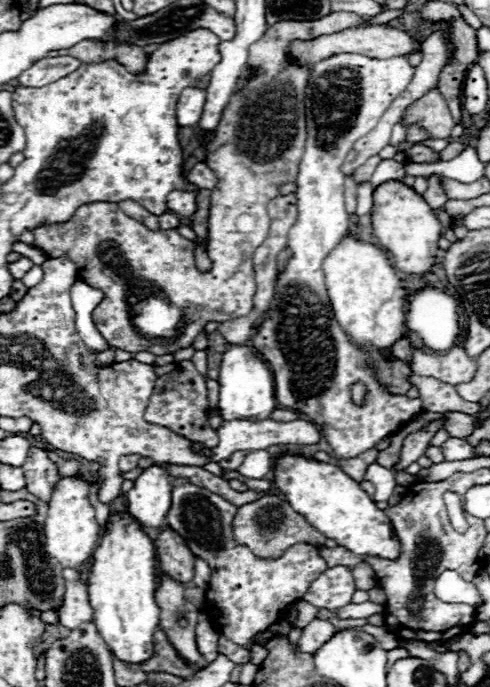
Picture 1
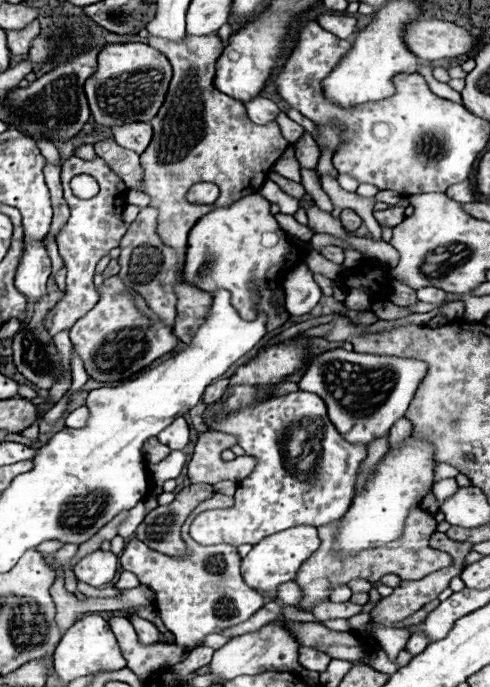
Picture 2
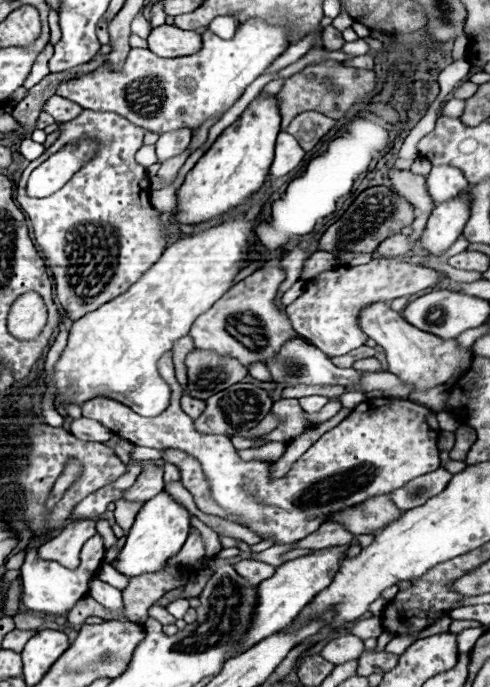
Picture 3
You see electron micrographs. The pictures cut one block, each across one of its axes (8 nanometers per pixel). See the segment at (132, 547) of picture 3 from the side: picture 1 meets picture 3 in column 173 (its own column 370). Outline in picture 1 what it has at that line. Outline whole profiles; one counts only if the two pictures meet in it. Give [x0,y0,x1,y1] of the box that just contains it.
[274,454,400,560]

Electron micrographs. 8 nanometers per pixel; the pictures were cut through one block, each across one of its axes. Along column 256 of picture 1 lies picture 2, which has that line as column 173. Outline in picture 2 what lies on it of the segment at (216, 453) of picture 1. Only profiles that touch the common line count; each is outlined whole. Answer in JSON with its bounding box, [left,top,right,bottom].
[158,418,188,450]

